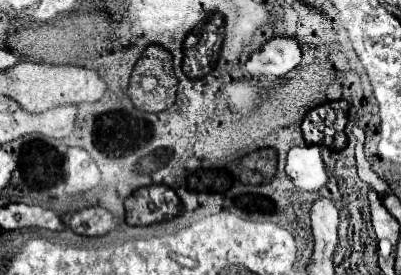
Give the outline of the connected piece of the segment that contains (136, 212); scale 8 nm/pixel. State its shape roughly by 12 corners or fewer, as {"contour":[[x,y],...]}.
{"contour":[[149,185],[125,199],[129,225],[151,225],[181,211],[177,193]]}

